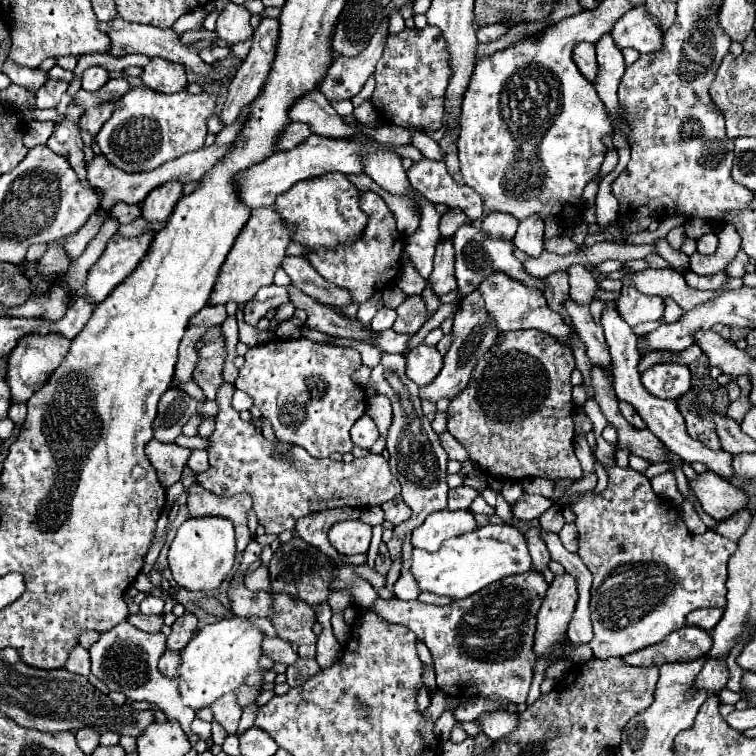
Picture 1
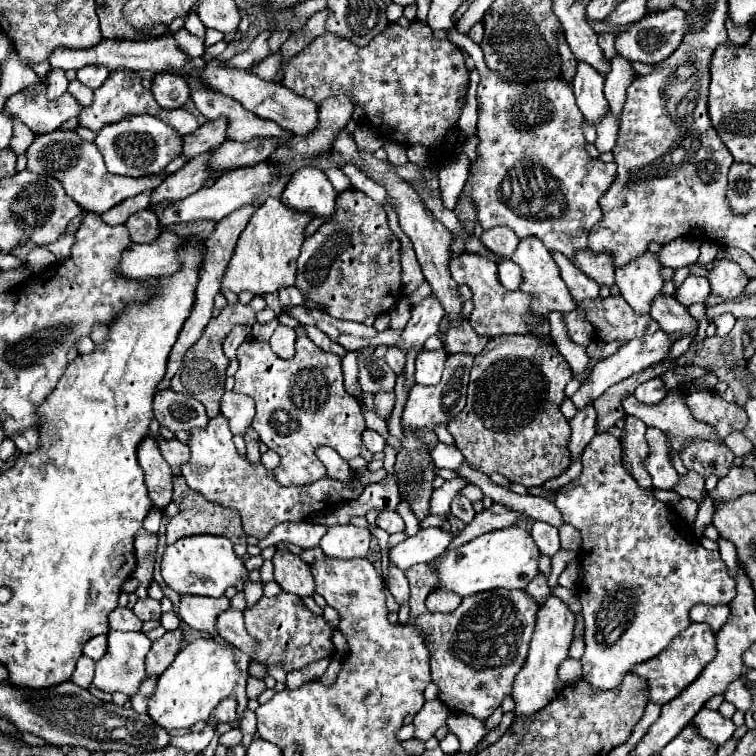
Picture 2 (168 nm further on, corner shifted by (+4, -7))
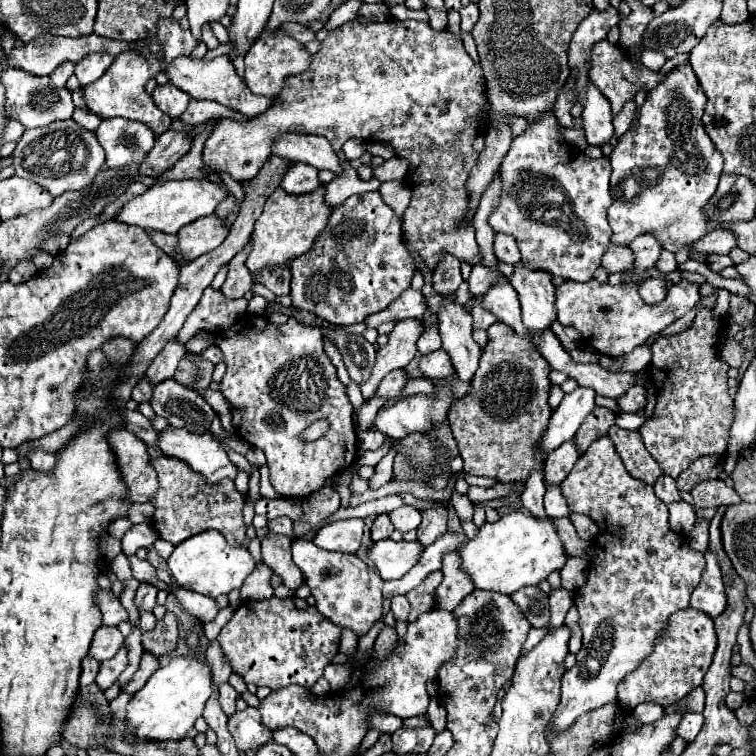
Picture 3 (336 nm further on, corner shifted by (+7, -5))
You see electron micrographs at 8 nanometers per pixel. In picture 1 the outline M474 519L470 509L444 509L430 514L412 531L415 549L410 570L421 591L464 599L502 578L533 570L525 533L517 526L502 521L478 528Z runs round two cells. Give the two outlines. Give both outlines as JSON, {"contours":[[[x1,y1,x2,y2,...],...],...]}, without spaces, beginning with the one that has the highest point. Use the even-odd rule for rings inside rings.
{"contours":[[[470,509,433,512,423,524,412,531,411,544,427,552,436,552,448,538,460,536,476,530,476,520]],[[502,521,448,538,436,552,415,548,410,570,421,591,464,599,502,578,525,574,533,570,533,565,525,533]]]}

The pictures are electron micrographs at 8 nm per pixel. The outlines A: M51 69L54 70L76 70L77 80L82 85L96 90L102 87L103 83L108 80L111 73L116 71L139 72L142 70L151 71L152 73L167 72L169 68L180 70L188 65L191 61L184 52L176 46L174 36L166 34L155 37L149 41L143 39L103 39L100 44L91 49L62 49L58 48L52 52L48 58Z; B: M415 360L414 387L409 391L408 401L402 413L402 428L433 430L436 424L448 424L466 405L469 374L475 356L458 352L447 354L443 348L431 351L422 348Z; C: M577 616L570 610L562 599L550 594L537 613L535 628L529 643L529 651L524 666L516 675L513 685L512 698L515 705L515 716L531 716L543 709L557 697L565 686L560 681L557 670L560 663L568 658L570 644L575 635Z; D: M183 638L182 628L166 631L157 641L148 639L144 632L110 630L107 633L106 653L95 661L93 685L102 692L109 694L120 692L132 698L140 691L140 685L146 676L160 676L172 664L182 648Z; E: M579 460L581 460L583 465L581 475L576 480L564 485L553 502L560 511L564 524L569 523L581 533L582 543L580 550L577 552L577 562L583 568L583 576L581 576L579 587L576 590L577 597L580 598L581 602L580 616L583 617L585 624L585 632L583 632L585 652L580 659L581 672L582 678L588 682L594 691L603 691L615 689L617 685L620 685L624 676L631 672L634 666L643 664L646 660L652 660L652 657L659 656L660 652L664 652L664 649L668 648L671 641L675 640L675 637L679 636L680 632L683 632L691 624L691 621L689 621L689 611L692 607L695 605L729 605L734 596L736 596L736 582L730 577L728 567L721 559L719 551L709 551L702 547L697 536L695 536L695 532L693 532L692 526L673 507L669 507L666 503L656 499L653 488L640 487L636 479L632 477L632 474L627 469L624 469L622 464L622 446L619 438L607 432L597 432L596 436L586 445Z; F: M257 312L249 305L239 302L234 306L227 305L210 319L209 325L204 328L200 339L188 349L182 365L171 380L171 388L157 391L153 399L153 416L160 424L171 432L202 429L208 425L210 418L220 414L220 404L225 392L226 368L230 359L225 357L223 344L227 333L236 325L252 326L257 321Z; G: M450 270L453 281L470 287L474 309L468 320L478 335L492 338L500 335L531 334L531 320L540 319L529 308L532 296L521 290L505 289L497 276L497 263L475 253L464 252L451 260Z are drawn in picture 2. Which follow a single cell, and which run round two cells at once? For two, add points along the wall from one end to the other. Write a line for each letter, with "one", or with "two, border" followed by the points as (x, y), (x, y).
A: two, border (78, 71), (84, 66), (101, 64), (109, 72)
B: two, border (447, 354), (440, 380), (436, 384), (416, 384)
C: one
D: two, border (153, 641), (144, 659), (144, 668), (147, 675)
E: one
F: two, border (171, 387), (173, 390), (195, 398), (203, 406), (209, 418)
G: one

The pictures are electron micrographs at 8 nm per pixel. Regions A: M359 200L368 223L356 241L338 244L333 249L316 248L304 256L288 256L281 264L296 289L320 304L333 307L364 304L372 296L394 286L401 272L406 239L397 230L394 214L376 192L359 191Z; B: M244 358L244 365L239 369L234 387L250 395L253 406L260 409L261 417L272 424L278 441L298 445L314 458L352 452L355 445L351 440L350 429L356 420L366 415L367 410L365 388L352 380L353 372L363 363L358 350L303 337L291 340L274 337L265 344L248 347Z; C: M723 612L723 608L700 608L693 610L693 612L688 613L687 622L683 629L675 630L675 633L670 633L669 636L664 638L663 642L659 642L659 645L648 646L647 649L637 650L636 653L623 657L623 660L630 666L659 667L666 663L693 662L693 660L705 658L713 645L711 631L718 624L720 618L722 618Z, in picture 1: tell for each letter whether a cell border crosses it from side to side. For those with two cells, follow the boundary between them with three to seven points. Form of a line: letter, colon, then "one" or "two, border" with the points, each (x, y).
A: two, border (305, 255), (305, 259), (317, 273), (348, 293), (348, 299), (351, 302)
B: one
C: two, border (685, 625), (698, 625), (710, 633)

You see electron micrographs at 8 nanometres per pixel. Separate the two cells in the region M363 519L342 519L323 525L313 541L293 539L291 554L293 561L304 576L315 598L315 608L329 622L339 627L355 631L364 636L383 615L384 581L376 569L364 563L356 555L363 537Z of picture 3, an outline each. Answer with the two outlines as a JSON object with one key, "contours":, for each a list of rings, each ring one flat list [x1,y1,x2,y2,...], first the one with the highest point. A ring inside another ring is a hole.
{"contours":[[[348,518,327,523,317,531,313,543,317,548,356,554,364,533,363,522,360,518]],[[303,539,292,540,291,554,315,598,314,607,329,622,336,623,342,630,350,629,358,636,364,636,382,618,384,581,378,571,358,555,317,548,313,541]]]}

